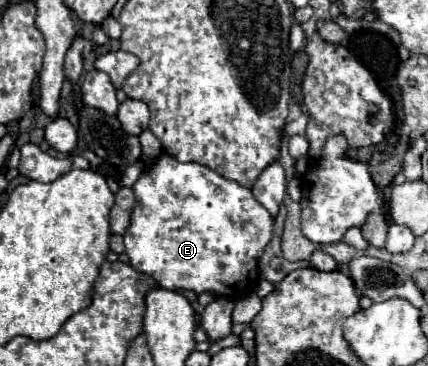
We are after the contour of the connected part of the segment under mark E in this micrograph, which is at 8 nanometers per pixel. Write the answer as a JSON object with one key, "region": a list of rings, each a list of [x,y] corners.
{"region":[[[162,154],[142,172],[132,190],[136,196],[136,206],[130,220],[132,226],[124,236],[128,238],[124,240],[124,246],[134,270],[152,276],[154,282],[166,290],[192,290],[196,294],[208,292],[212,296],[224,296],[230,300],[238,300],[254,288],[256,280],[260,278],[258,260],[272,238],[274,218],[254,198],[250,188],[220,176],[208,166],[194,162],[184,164],[168,154]]]}

